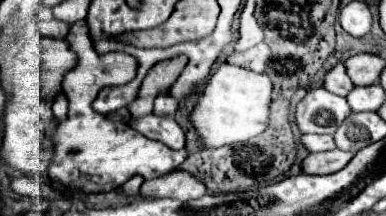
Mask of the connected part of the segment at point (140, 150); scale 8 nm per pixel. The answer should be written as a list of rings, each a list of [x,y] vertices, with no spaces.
[[[83,21],[75,23],[65,39],[69,39],[69,45],[77,51],[77,67],[73,67],[73,71],[65,75],[65,83],[61,83],[63,93],[69,99],[69,113],[53,135],[55,157],[49,165],[49,179],[83,193],[103,193],[121,187],[137,173],[145,179],[155,179],[177,169],[187,157],[185,149],[173,151],[161,141],[147,139],[131,125],[109,121],[105,115],[91,109],[91,103],[103,87],[126,84],[137,75],[137,61],[125,53],[97,55]]]

